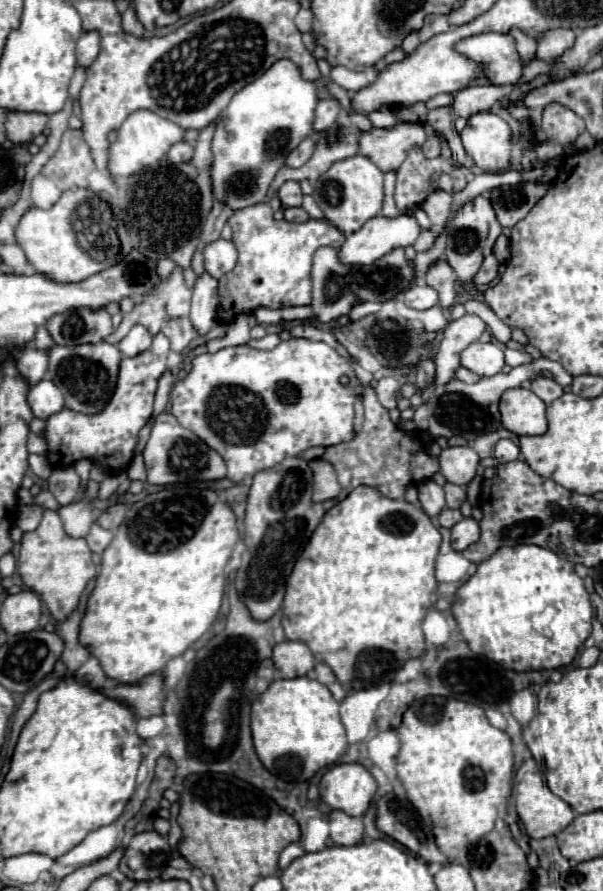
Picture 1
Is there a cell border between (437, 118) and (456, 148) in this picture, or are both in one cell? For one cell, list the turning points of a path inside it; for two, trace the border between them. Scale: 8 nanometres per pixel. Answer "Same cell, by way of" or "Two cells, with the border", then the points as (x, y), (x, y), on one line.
Same cell, by way of (446, 129)

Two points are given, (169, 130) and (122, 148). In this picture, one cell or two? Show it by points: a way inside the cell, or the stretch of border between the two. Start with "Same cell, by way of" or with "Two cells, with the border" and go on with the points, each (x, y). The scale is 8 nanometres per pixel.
Same cell, by way of (147, 141)

